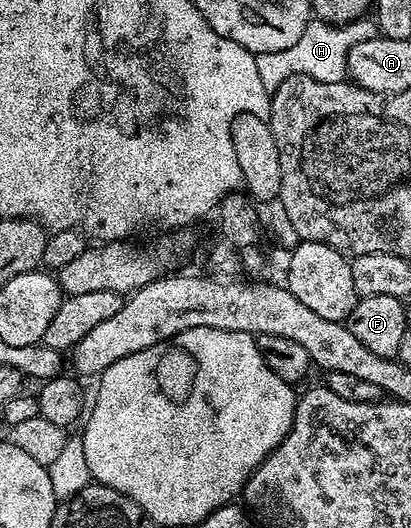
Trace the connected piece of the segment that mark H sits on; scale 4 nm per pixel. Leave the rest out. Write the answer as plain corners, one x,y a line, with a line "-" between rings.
317,17
311,18
309,25
304,29
304,33
300,33
300,38
289,47
289,49
280,49
280,53
260,53
254,57
256,61
256,70
260,73
260,81
264,81
264,89
273,93
277,87
284,85
284,81
288,81
288,77
293,75
303,75
304,77
312,77
316,81
324,81
325,83
340,83
347,78
348,72
346,62
348,61
348,53
360,41
368,41
369,39
379,38
380,32
377,22
373,18
363,17
356,19
352,23
344,23
341,25
331,25

